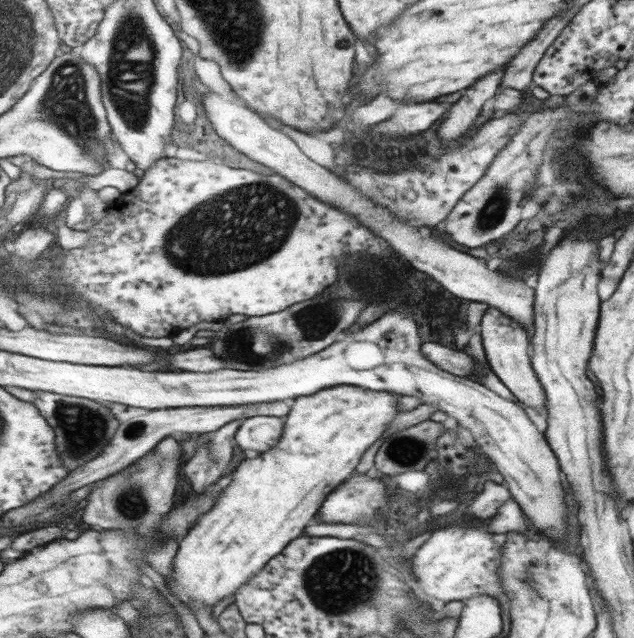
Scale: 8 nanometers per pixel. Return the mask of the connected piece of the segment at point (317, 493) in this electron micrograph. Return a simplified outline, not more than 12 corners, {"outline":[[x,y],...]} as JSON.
{"outline":[[357,386],[299,396],[181,540],[196,616],[236,595],[399,414]]}

